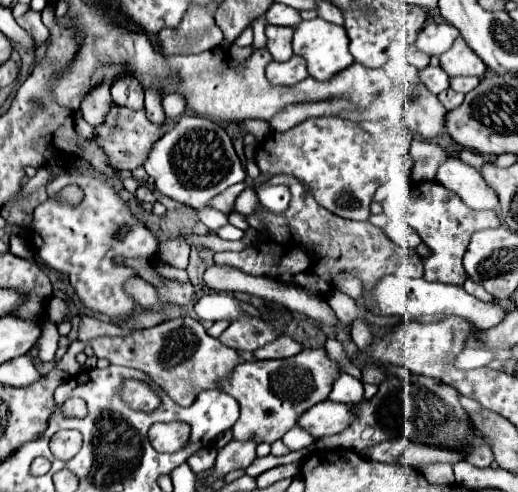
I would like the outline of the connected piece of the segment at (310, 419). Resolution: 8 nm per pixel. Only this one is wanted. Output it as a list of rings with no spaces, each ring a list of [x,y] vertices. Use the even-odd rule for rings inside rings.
[[[324,400],[300,414],[296,426],[312,434],[314,438],[320,438],[342,432],[348,426],[348,420],[352,420],[350,404],[336,404],[332,400]]]

